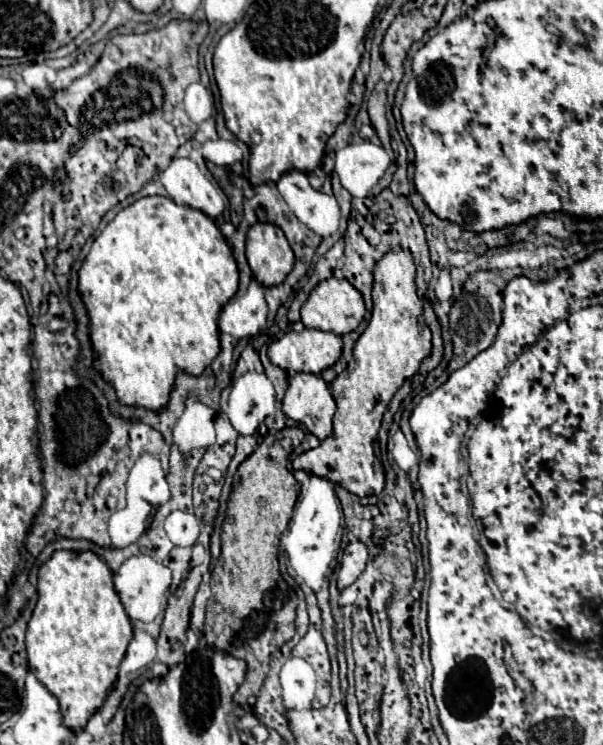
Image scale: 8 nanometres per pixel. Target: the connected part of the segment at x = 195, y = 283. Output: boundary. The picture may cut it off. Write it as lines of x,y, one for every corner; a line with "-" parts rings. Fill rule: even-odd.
152,195
152,197
142,197
142,199
134,201
132,205
128,205
126,209
122,209
106,225
106,229
94,239
90,253
82,261
82,267
78,271
78,291
80,291
80,297
82,297
86,311
88,311
90,341
92,341
92,349
98,357
98,361
94,361
94,369
102,375
102,379
106,383
110,383
114,387
122,405
144,407
150,411
162,411
168,405
168,399
170,399
170,393
174,389
174,381
176,381
176,375
180,369
188,375
202,375
202,371
218,357
218,353
220,353
218,315
220,315
222,307
238,291
238,265
236,265
236,259
232,257
232,249
226,245
224,235
220,233
220,229
214,225
214,221
208,215
204,215
198,209
186,207
186,205
176,205
170,197

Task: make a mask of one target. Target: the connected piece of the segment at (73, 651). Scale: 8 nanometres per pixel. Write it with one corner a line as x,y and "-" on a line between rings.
56,551
38,571
38,603
26,629
26,651
28,665
36,679
58,699
64,725
68,729
86,727
88,719
100,709
108,691
114,687
118,677
120,661
124,659
126,647
132,639
132,621
126,615
114,583
110,567
92,551
72,553

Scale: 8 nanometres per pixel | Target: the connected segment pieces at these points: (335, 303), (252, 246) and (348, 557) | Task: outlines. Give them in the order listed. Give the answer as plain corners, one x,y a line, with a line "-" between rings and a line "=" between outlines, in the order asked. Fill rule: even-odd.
330,277
330,279
322,281
310,293
308,301
302,307
302,323
312,329
332,331
336,335
346,335
360,325
360,321
364,319
364,313
366,313
366,309
364,309
364,299
360,295
360,291
354,285
350,285
346,279
=
256,223
246,235
246,259
262,287
280,285
294,267
294,253
284,233
270,223
=
352,541
342,555
342,563
340,563
340,575
338,575
338,589
346,589
348,585
352,585
360,573
364,571
368,561
368,549
364,543
360,541

